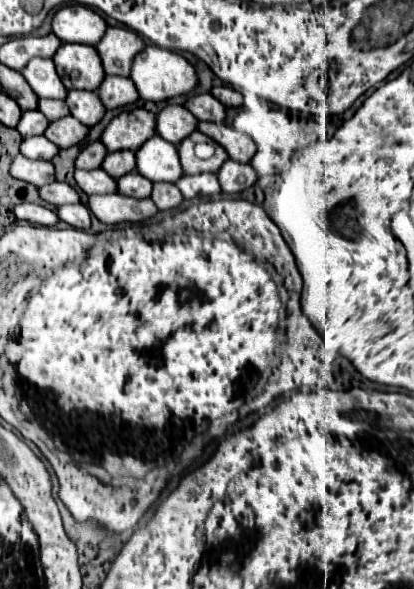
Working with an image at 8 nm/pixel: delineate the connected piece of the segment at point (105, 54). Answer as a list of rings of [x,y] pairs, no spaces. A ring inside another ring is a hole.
[[[107,28],[103,40],[95,46],[101,54],[107,74],[129,76],[135,52],[145,48],[143,38],[127,28]]]

